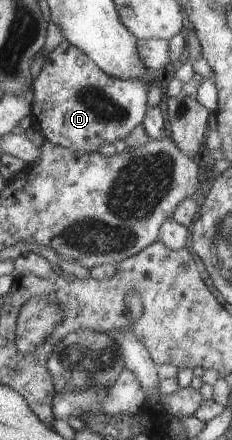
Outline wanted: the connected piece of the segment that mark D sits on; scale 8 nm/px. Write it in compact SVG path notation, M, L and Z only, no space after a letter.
M64 41L51 51L45 63L41 66L41 72L39 76L32 83L33 88L33 102L31 104L31 114L34 118L34 129L37 129L45 135L46 143L53 144L53 146L64 147L71 151L82 151L87 153L99 153L101 147L106 144L113 144L115 141L123 140L133 132L133 128L142 124L143 118L145 118L147 108L147 92L148 84L145 84L145 80L123 80L123 78L115 78L108 76L95 62L92 62L79 48L72 46L69 42Z

